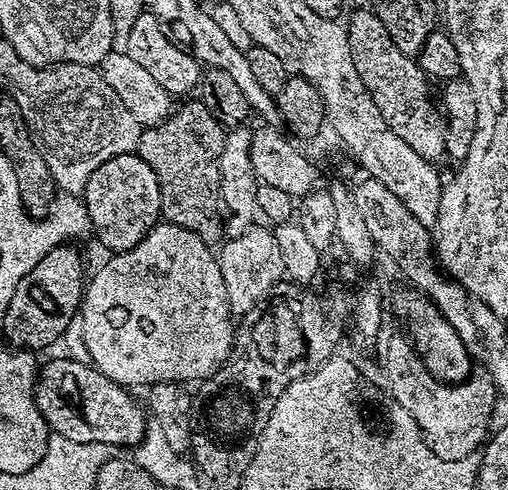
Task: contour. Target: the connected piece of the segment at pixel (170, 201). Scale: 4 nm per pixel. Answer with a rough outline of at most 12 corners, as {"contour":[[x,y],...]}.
{"contour":[[199,99],[142,128],[161,217],[223,237],[227,129]]}

